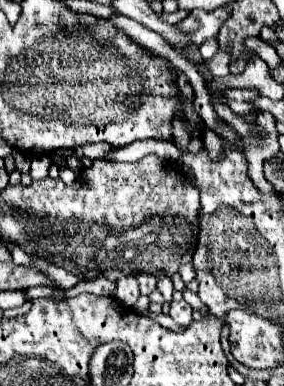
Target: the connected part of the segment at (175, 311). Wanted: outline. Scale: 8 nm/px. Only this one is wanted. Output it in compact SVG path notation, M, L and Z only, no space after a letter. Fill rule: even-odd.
M170 301L170 317L182 325L182 327L188 327L192 323L192 307L186 303L186 301Z

